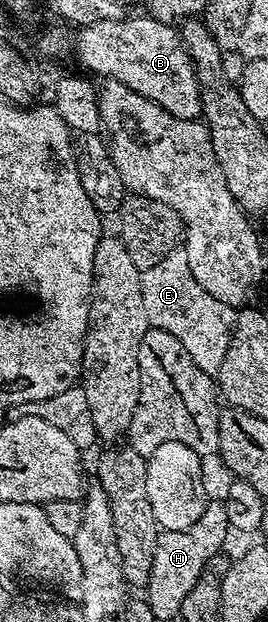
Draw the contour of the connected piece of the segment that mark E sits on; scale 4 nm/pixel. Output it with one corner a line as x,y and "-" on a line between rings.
178,248
141,276
144,307
150,327
165,330
181,342
186,354
193,358
199,369
216,375
226,356
231,331
235,325
234,307
223,304
211,296
191,276
184,249

